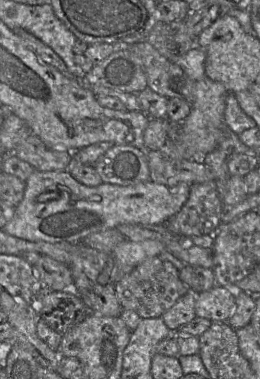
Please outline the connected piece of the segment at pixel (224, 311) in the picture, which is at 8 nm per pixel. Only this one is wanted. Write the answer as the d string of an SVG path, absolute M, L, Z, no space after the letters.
M216 285L196 295L195 314L214 323L227 323L235 308L235 291Z

